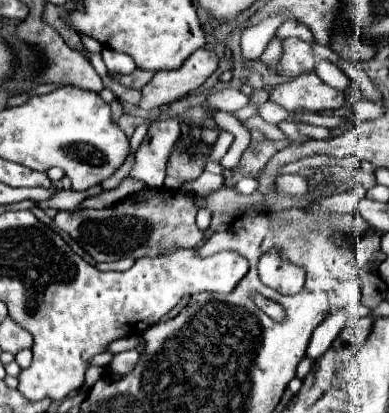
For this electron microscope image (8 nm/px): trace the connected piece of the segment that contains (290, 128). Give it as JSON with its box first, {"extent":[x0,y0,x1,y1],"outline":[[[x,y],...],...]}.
{"extent":[278,122,309,143],"outline":[[[280,122],[278,127],[283,131],[286,137],[290,138],[291,140],[295,140],[301,143],[309,140],[309,138],[306,136],[298,133],[297,124],[295,122]]]}

